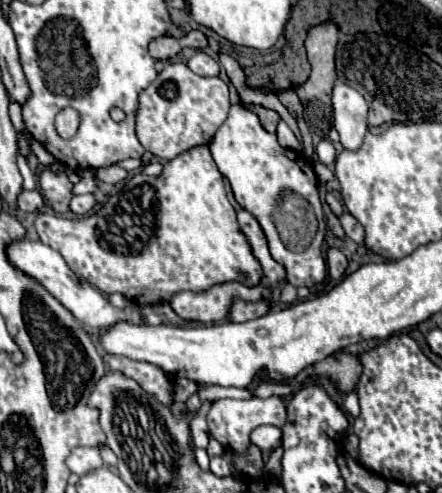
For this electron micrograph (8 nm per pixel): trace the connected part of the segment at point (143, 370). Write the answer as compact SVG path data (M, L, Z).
M104 354L104 362L108 364L108 370L112 372L118 370L124 376L136 380L140 388L146 394L154 396L160 404L164 406L172 404L172 378L162 368L148 362L128 360L126 356L116 356L116 354Z

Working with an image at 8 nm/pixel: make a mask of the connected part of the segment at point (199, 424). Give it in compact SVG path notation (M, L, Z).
M204 400L202 406L192 416L192 422L190 422L190 446L192 446L192 450L208 446L208 424L206 424L206 416L208 416L210 406L212 406L212 400Z

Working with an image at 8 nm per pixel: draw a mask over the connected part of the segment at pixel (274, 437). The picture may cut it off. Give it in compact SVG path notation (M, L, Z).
M258 426L252 432L252 444L256 444L260 450L272 450L280 444L282 430L276 426Z

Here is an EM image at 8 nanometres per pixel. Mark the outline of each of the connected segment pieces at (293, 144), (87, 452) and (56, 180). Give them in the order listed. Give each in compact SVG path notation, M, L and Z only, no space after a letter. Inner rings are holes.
M280 122L278 124L278 130L276 130L276 134L278 134L278 142L280 142L280 146L284 146L284 148L290 148L290 150L300 150L300 142L296 140L296 136L294 136L294 132L286 126L286 122Z
M78 446L70 452L70 456L66 458L66 466L78 474L78 476L84 476L88 470L94 470L94 468L100 468L104 466L102 458L100 458L100 452L98 448L90 448L90 446Z
M44 170L40 174L40 190L46 196L48 204L54 208L54 212L58 212L58 214L68 212L68 202L72 198L72 194L70 194L72 184L64 172L54 174L50 170Z

